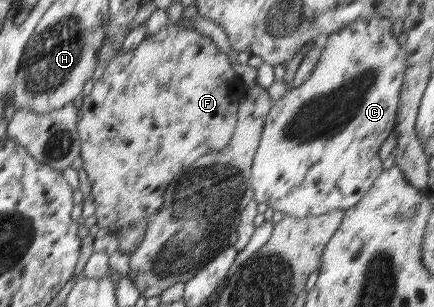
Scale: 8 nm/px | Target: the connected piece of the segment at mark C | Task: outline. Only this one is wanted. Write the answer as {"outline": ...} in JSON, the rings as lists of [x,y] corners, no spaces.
{"outline":[[[363,17],[355,22],[346,25],[342,30],[328,35],[327,43],[323,48],[318,64],[314,67],[312,74],[296,88],[291,87],[278,100],[273,101],[272,108],[265,118],[265,125],[261,139],[251,166],[250,184],[252,198],[256,202],[267,204],[273,211],[280,211],[284,215],[294,217],[316,217],[328,212],[343,209],[345,212],[358,204],[359,200],[366,194],[366,191],[374,184],[378,175],[384,170],[382,160],[378,156],[382,142],[396,126],[396,113],[400,102],[400,89],[402,88],[405,75],[407,57],[406,49],[400,49],[397,38],[391,33],[392,21],[386,17]]]}

